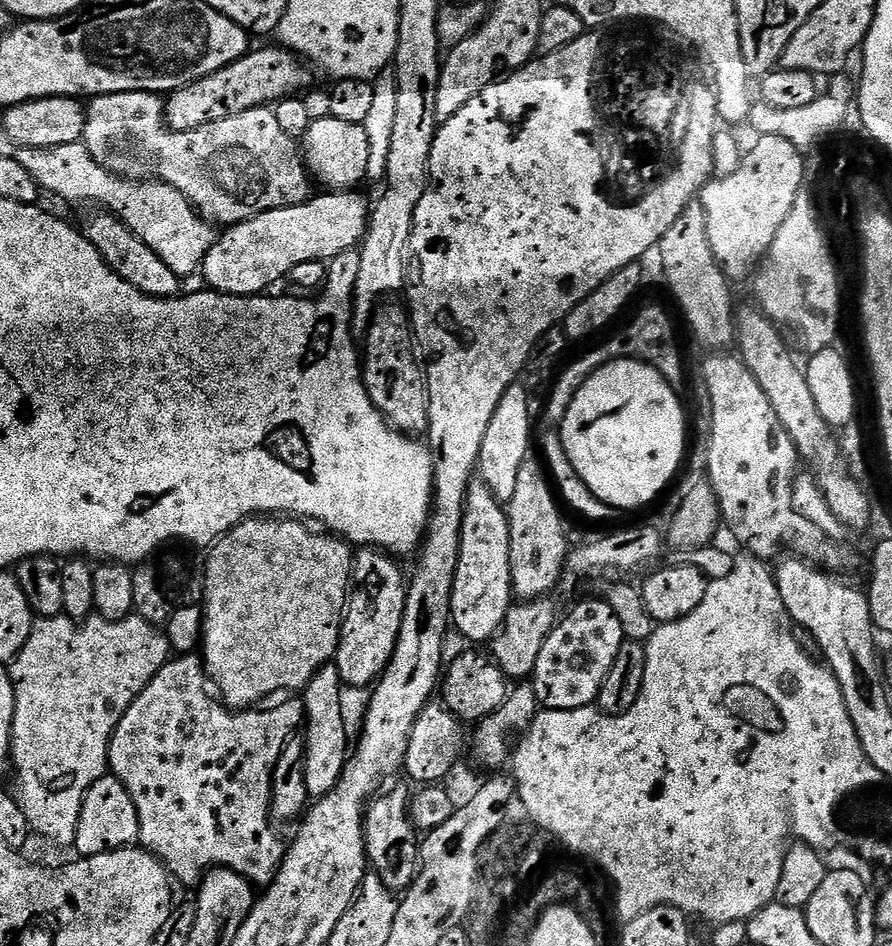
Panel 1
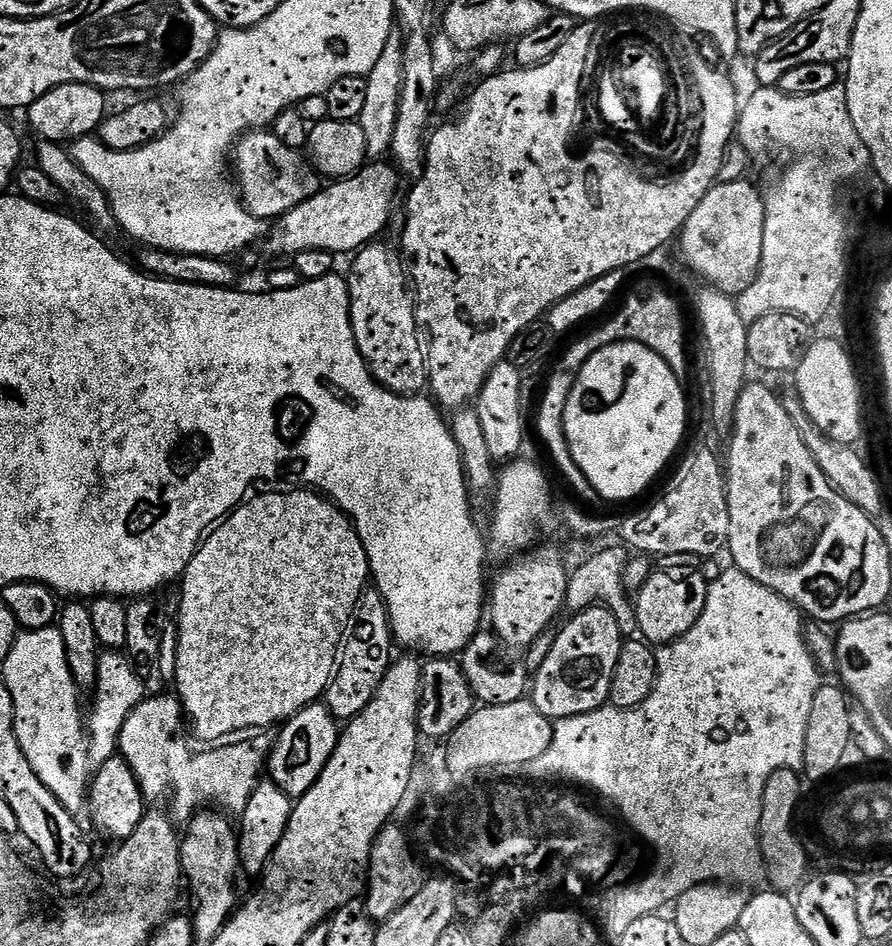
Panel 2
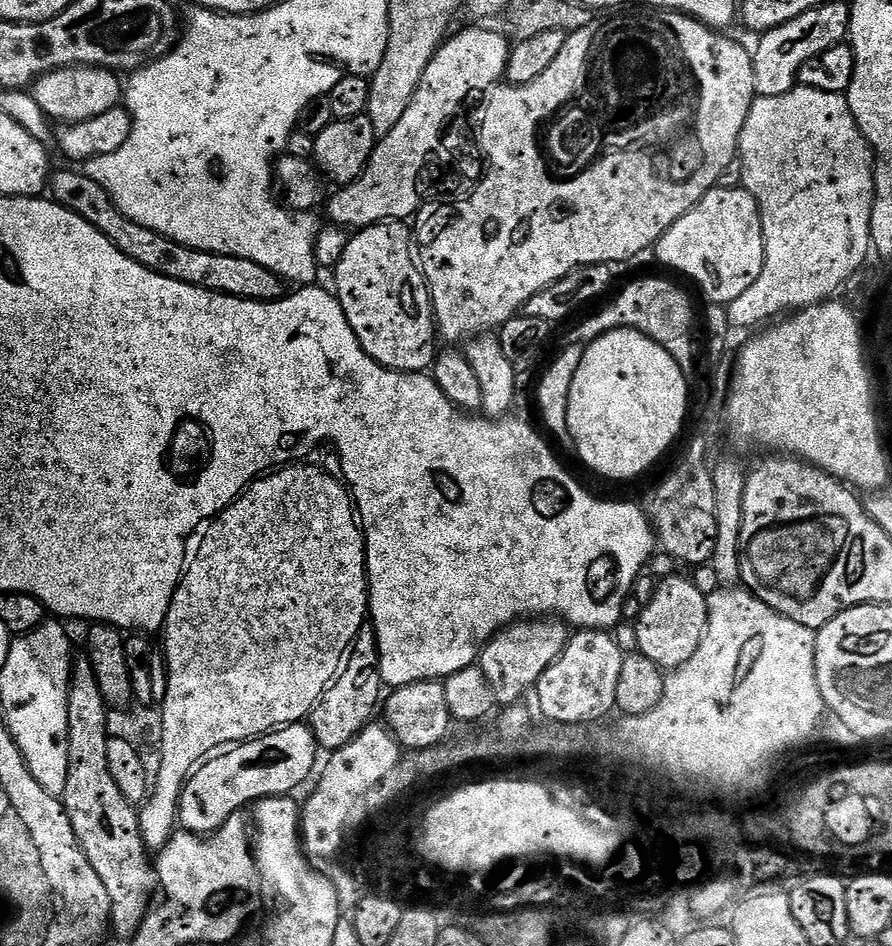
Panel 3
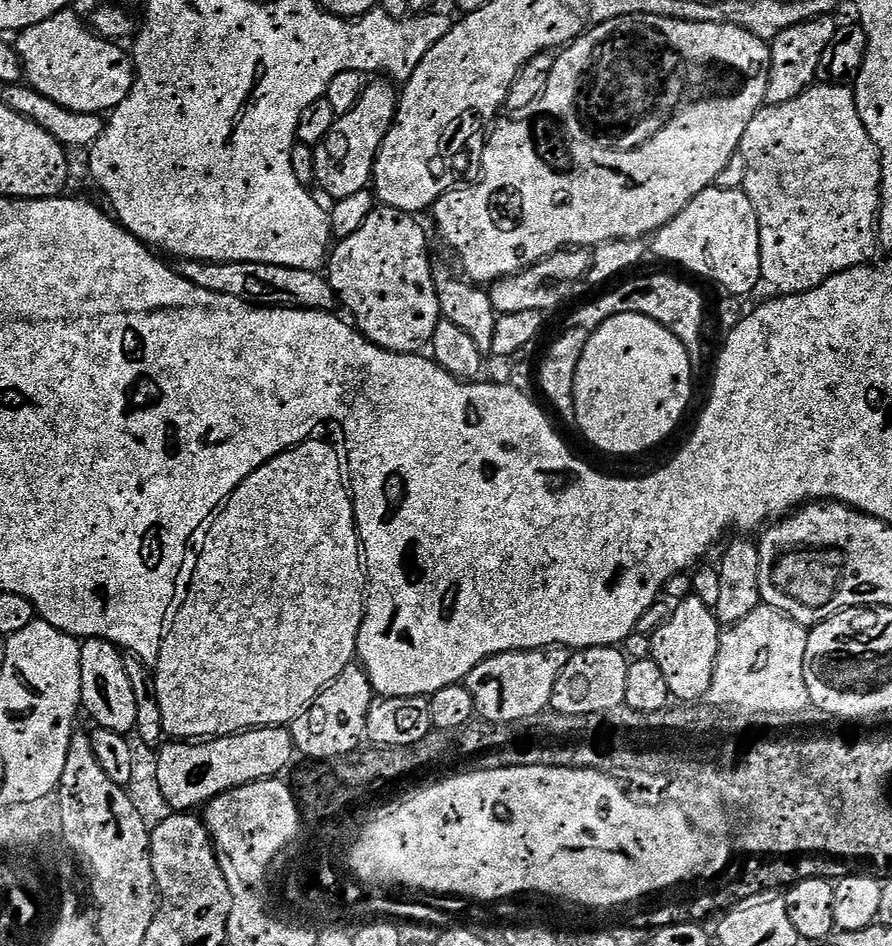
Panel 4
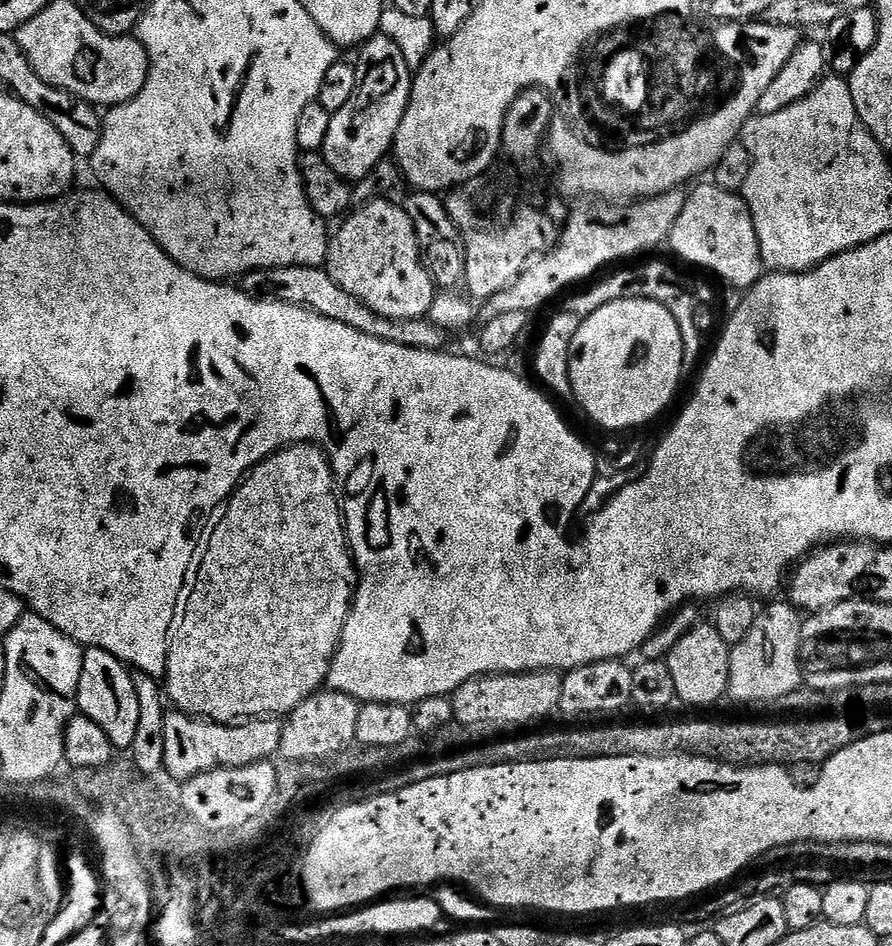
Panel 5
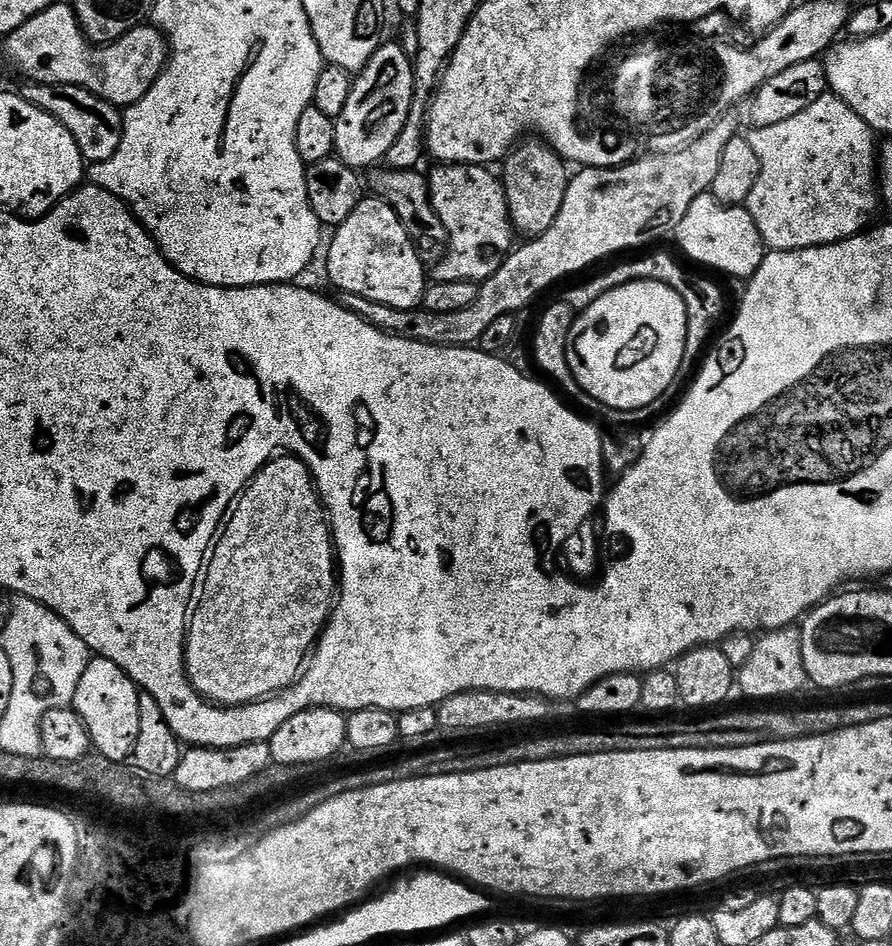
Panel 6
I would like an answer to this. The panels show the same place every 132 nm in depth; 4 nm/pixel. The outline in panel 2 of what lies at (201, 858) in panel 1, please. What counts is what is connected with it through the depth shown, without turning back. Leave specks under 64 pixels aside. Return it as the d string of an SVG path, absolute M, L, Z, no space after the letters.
M172 694L151 696L141 700L124 719L118 741L119 755L134 770L140 789L144 791L145 801L162 799L164 788L172 792L170 812L180 822L191 820L197 812L209 806L215 806L228 814L243 814L252 791L260 783L265 771L265 753L260 753L252 744L228 742L223 746L209 747L212 748L209 752L188 756L188 744L184 741L186 717L179 699Z

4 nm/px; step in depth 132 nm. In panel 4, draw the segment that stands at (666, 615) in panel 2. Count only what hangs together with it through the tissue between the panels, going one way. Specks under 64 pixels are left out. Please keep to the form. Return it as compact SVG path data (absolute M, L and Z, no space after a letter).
M688 594L688 597L673 610L672 617L670 614L651 634L650 659L658 662L662 674L666 677L666 686L670 686L677 701L700 702L709 695L720 653L721 631L722 625L716 619L715 611L708 608L706 603L702 602L702 598Z

